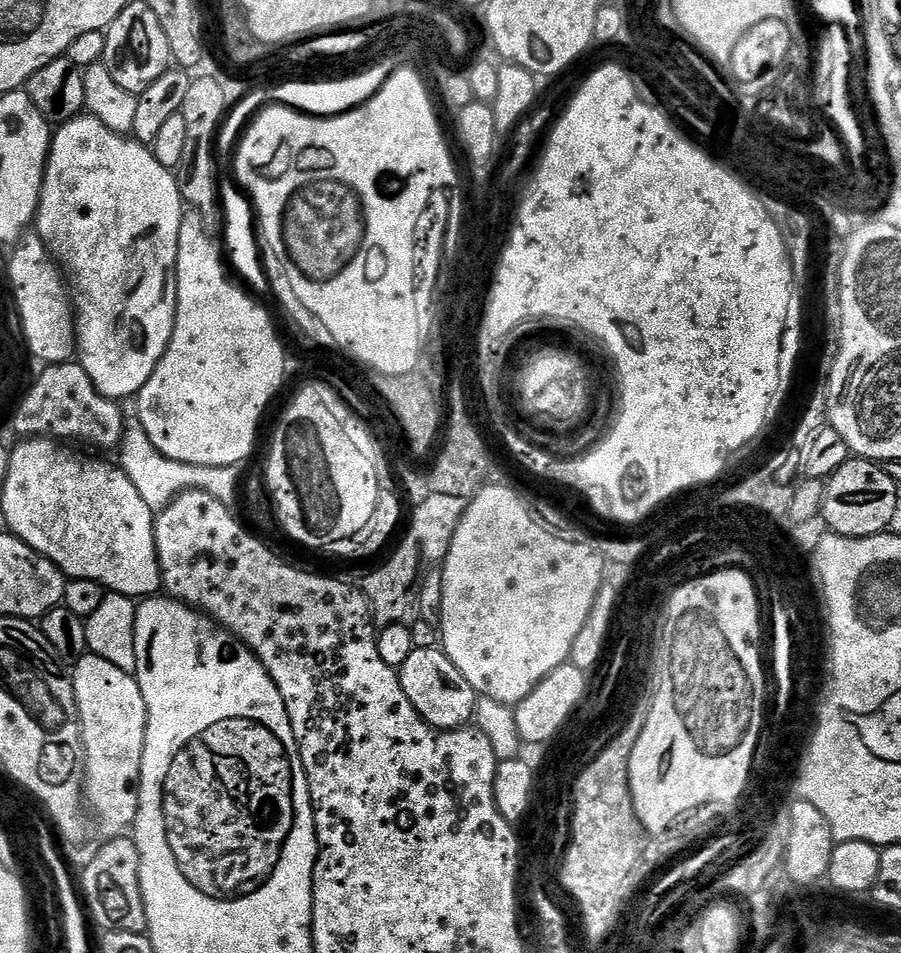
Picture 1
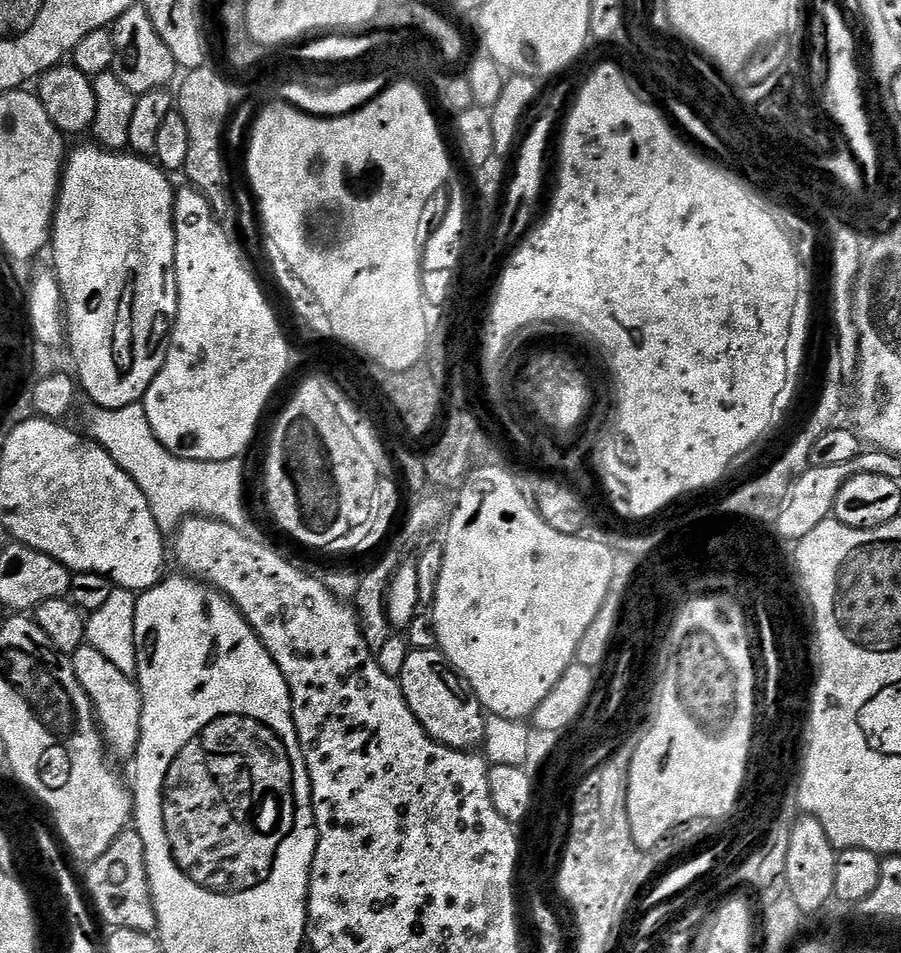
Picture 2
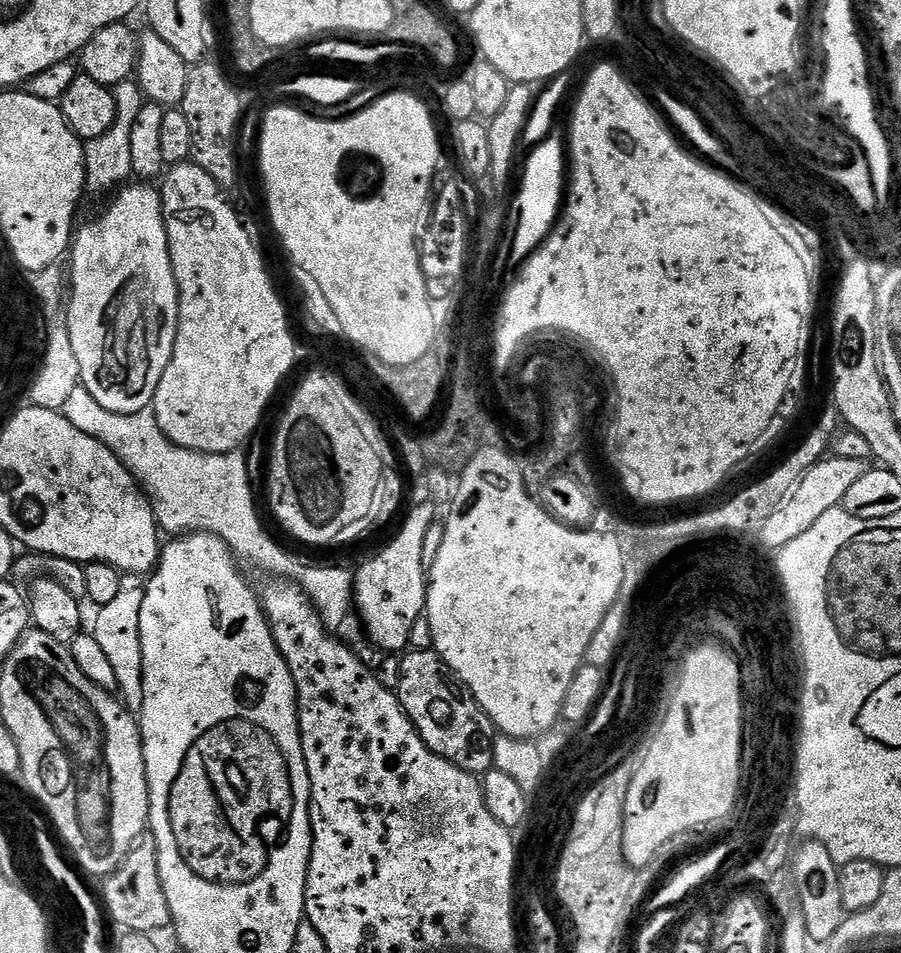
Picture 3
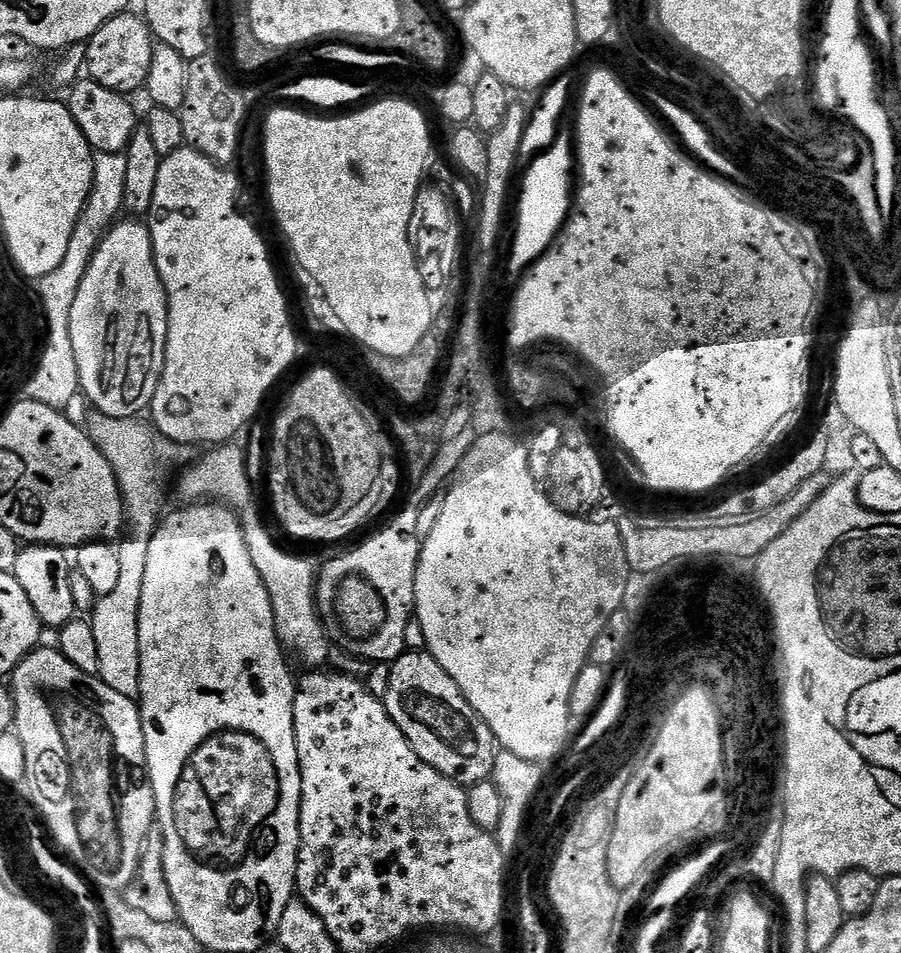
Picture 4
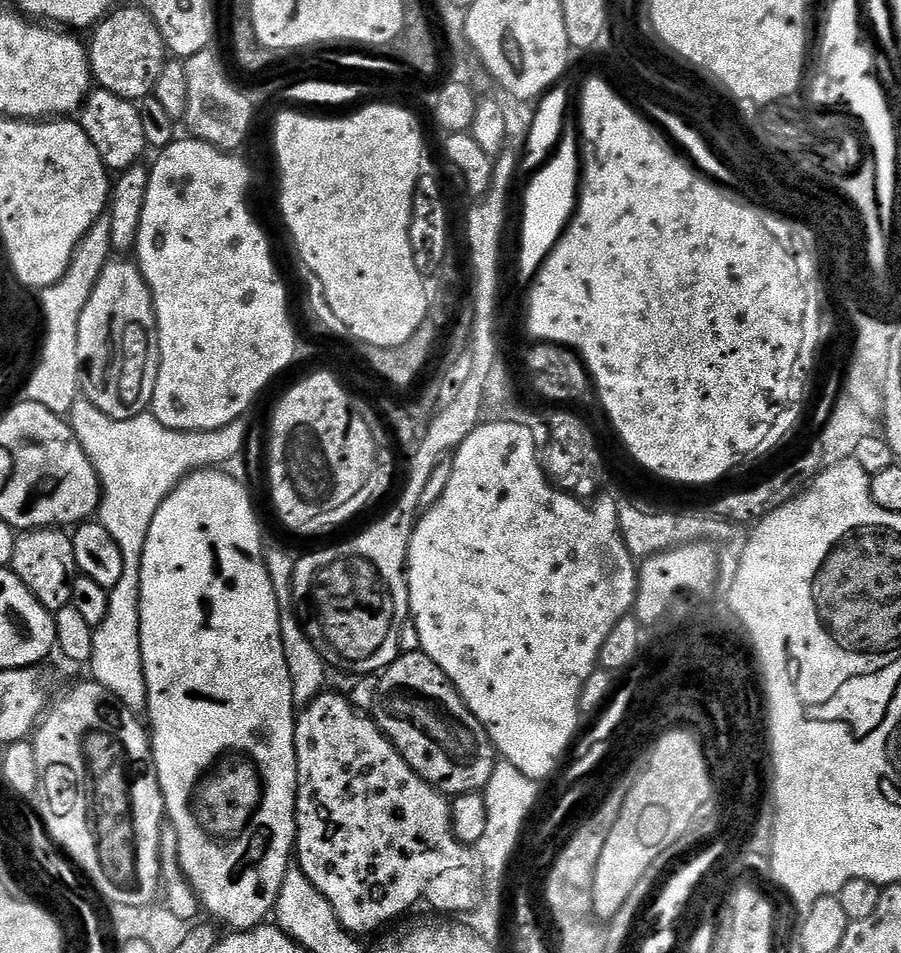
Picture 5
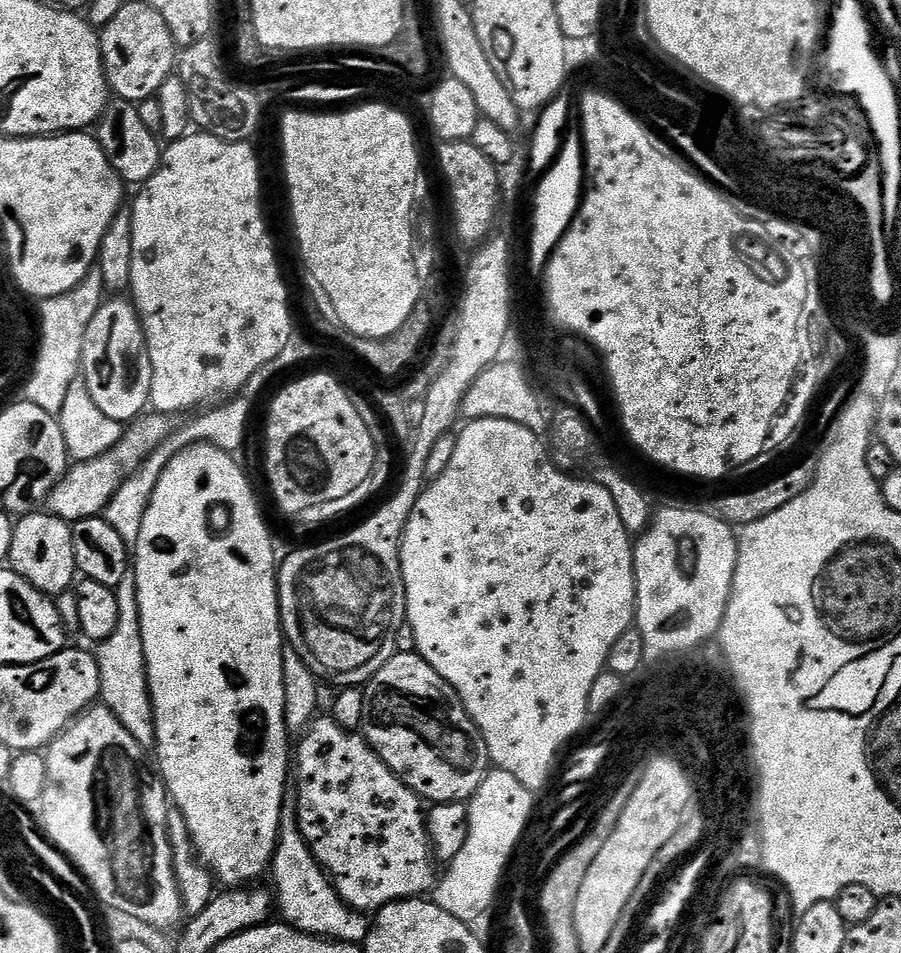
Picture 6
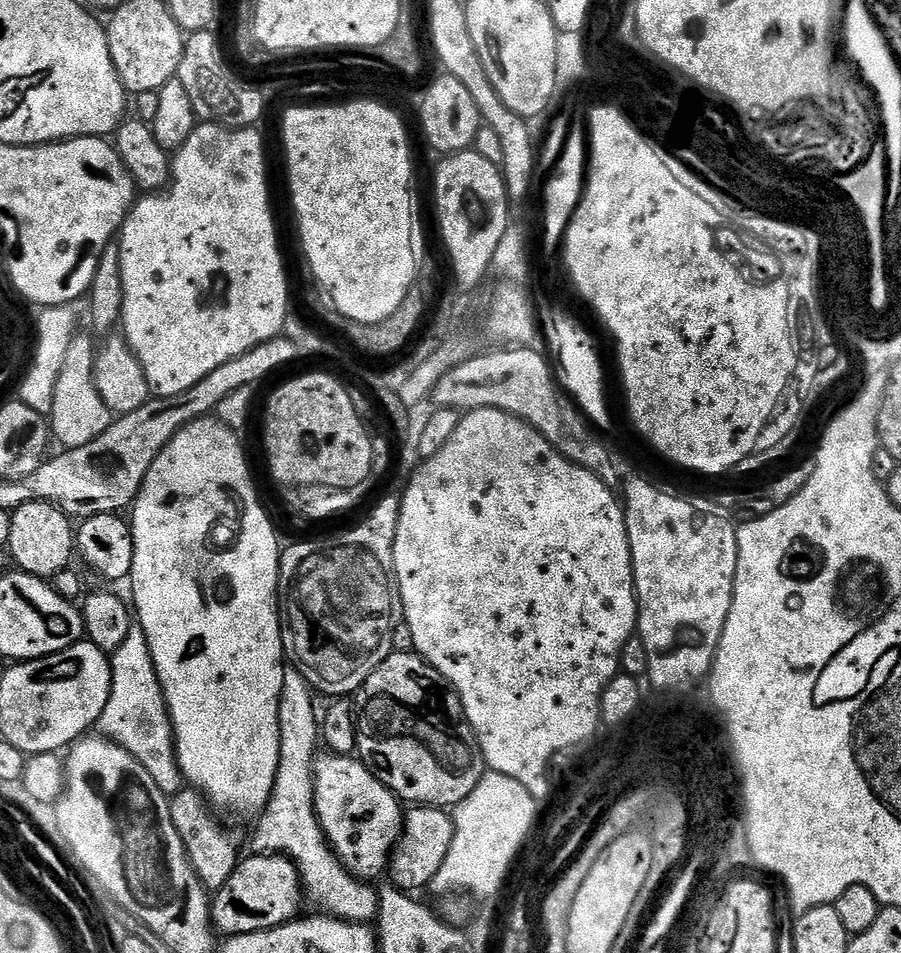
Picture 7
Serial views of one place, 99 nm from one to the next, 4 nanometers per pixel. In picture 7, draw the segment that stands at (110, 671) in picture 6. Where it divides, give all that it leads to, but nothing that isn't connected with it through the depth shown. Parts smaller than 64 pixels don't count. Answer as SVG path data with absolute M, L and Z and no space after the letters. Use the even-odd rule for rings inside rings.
M132 623L130 634L126 634L122 646L118 646L118 650L111 653L110 659L112 661L110 702L106 702L106 710L102 710L99 731L115 744L121 744L130 754L134 754L134 758L138 758L138 762L146 766L150 778L154 778L158 790L162 790L165 794L181 791L182 777L176 761L176 741L172 739L172 720L168 717L168 708L164 704L164 691L160 688L156 667L139 623Z

